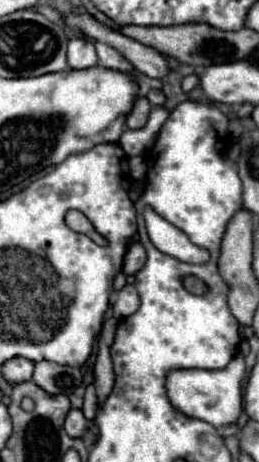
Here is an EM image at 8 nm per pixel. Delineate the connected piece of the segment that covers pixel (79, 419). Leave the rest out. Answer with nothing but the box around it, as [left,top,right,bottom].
[65,409,89,439]

